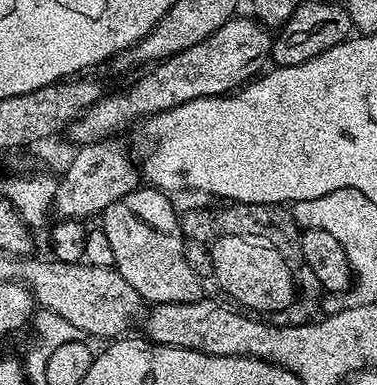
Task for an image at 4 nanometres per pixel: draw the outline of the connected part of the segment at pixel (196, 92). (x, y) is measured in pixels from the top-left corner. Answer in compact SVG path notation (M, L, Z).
M234 16L215 28L207 40L199 40L199 44L191 44L191 48L150 65L144 71L146 74L126 90L118 94L106 93L68 126L67 138L76 144L99 142L128 122L140 123L152 115L162 114L164 110L187 104L187 100L216 98L218 94L236 91L258 77L263 70L261 65L270 61L274 35L252 17L241 17Z

